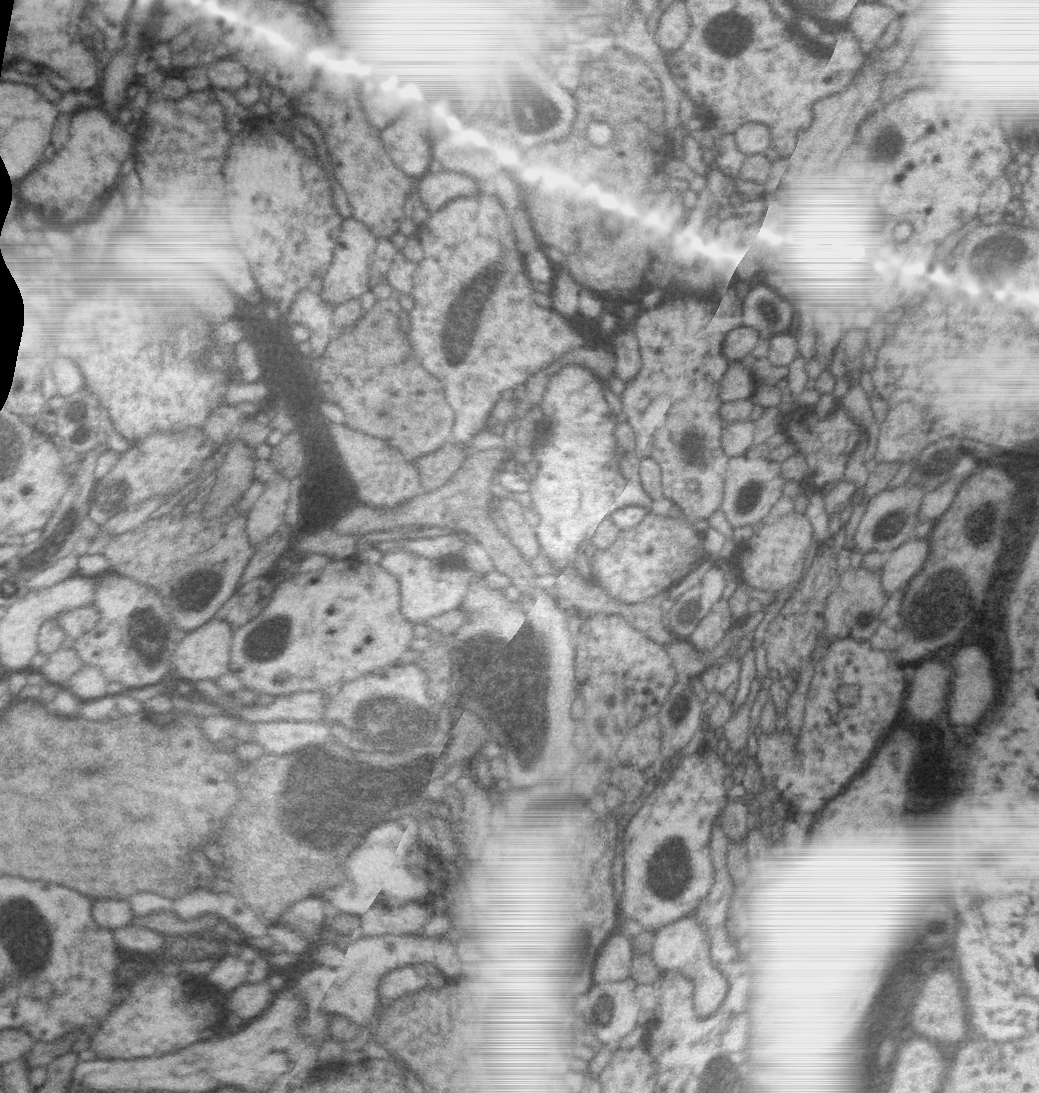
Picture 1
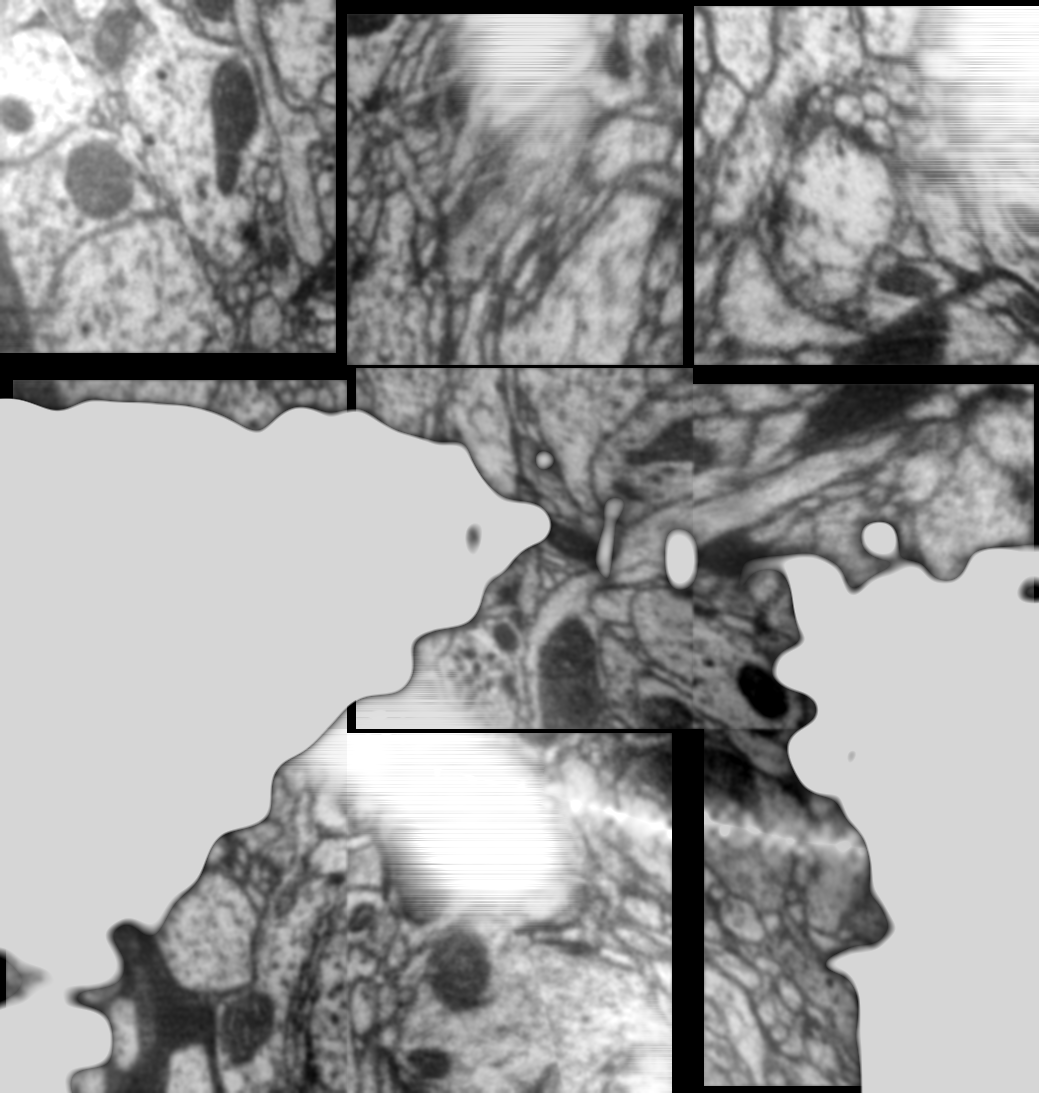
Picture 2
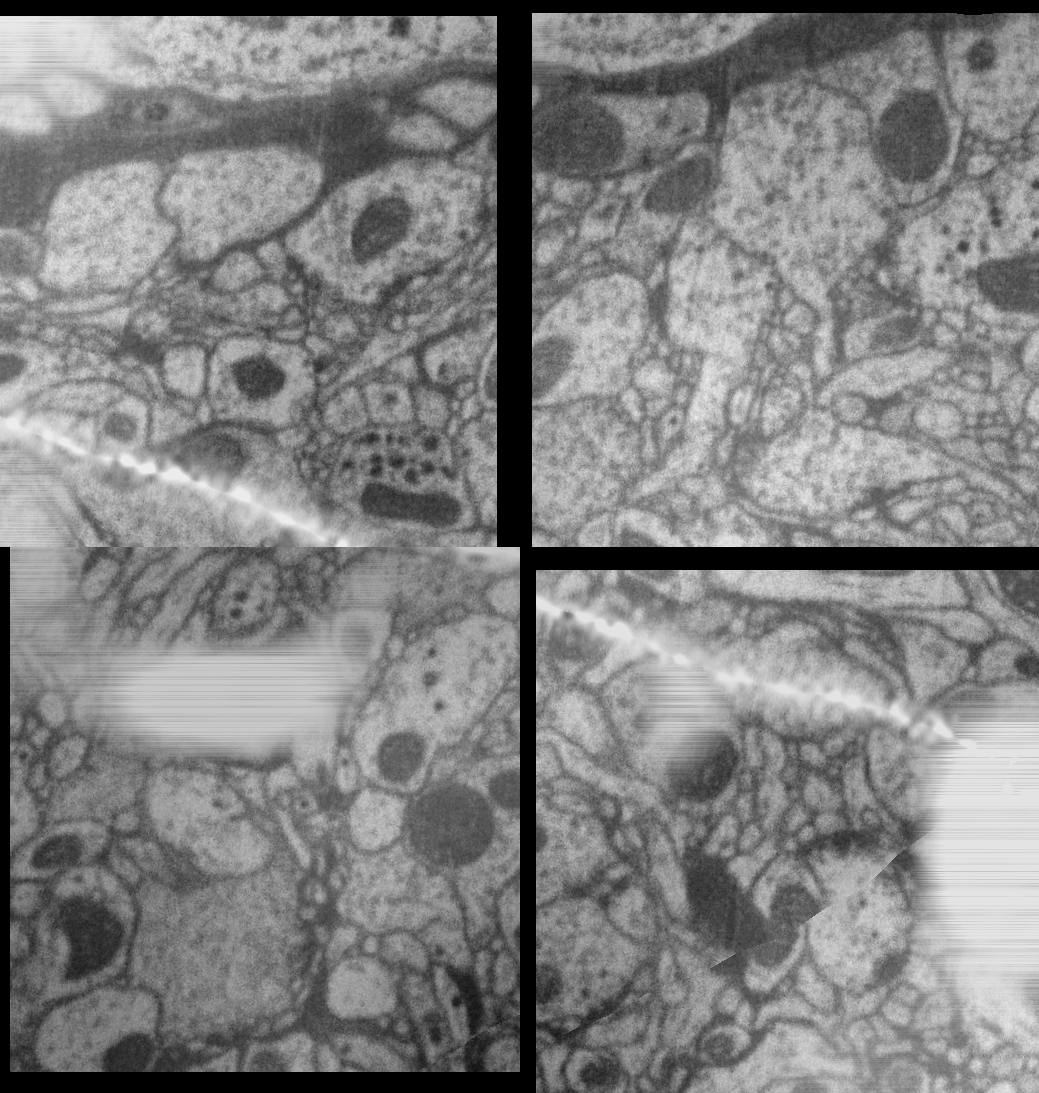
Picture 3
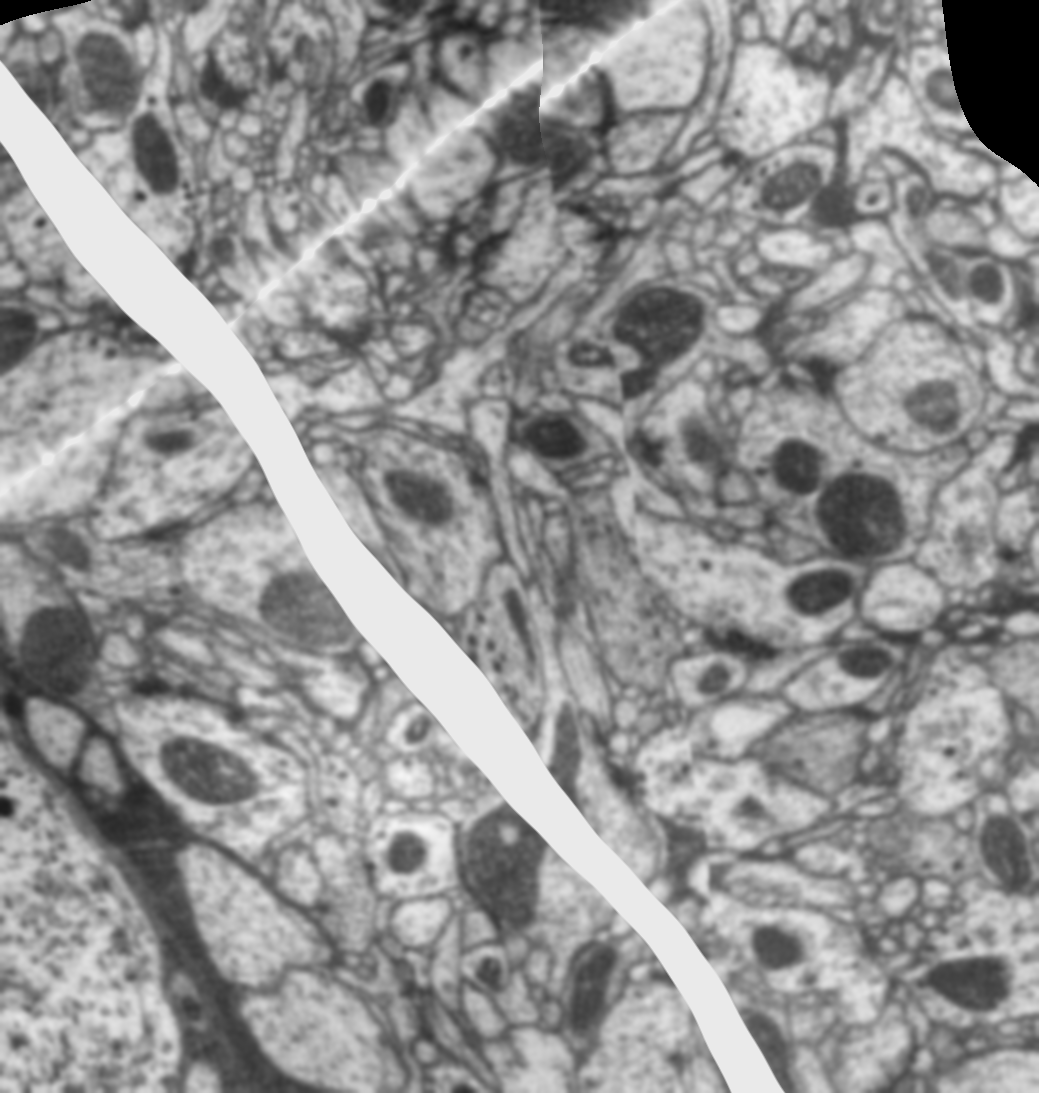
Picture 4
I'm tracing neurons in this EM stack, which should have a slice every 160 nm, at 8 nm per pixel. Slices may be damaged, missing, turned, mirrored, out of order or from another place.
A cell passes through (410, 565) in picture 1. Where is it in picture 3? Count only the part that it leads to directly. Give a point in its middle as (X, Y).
(509, 594)

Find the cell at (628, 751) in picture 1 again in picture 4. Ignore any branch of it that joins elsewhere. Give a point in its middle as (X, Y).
(410, 780)

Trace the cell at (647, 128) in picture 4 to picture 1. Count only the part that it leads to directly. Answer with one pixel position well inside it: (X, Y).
(404, 142)

